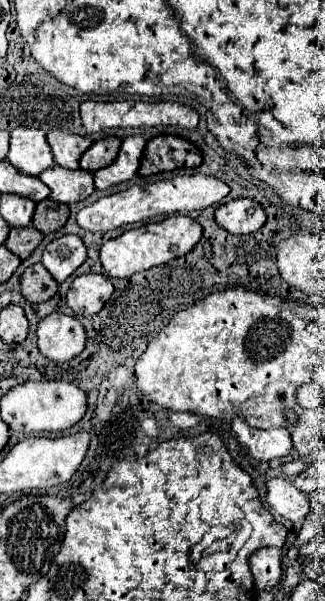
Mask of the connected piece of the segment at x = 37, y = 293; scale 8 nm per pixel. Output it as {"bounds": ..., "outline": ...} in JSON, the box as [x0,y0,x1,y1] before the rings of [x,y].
{"bounds":[21,263,59,303],"outline":[[[35,263],[25,269],[21,275],[21,293],[29,303],[45,303],[59,289],[59,283],[53,275],[43,267],[43,263]]]}

